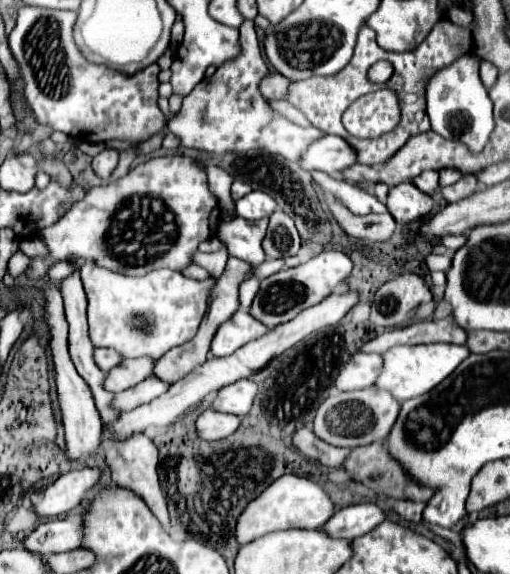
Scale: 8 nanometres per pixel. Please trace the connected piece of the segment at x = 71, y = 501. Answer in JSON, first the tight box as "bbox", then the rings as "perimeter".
{"bbox":[33,466,101,518],"perimeter":[[[89,466],[75,468],[59,476],[53,484],[49,484],[41,492],[41,498],[33,504],[33,512],[39,518],[45,518],[45,516],[59,516],[63,512],[73,510],[85,500],[87,492],[93,490],[99,478],[101,478],[101,472]]]}

